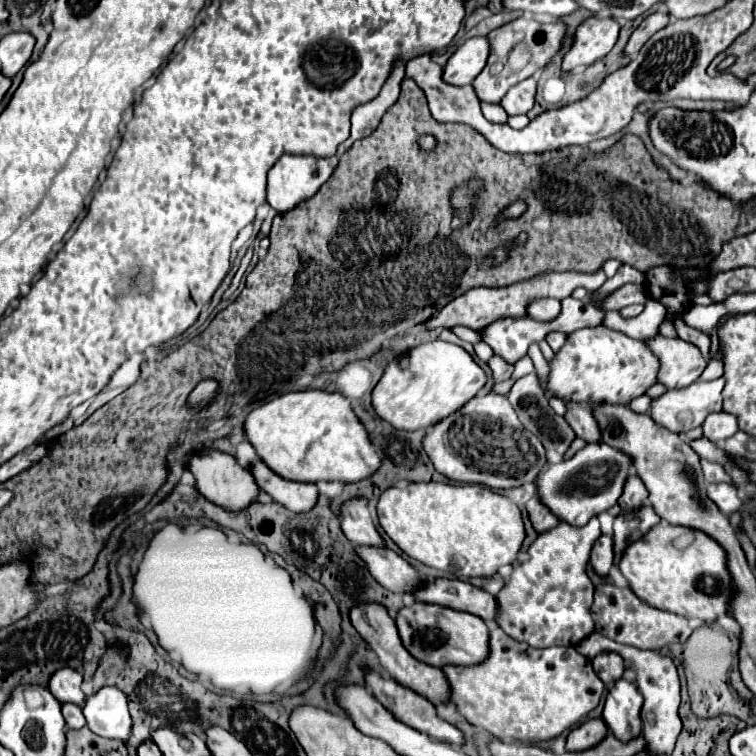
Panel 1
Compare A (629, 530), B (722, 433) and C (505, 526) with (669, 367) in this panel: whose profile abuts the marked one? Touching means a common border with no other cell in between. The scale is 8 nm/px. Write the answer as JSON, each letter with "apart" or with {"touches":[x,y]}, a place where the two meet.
{"A":"apart","B":"apart","C":"apart"}

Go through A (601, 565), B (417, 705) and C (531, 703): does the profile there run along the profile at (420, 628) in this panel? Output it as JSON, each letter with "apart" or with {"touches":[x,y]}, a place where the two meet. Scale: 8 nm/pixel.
{"A":"apart","B":"apart","C":{"touches":[473,664]}}

